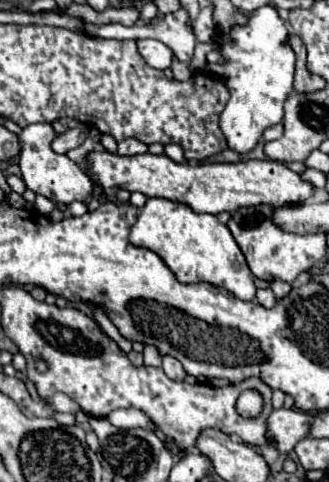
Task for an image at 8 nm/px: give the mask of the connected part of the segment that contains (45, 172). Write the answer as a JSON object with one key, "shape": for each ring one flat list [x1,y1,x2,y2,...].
{"shape":[[36,123,28,125,18,133,20,141,20,171,26,187,38,195,48,197,54,203,72,203,72,201,84,201,92,191,90,177,82,171,80,165,70,161,66,155,52,151,52,139,56,137,50,123]]}

